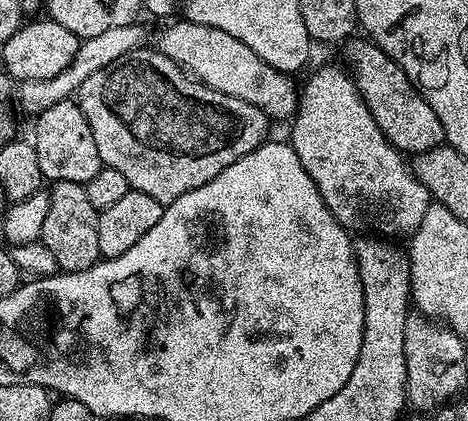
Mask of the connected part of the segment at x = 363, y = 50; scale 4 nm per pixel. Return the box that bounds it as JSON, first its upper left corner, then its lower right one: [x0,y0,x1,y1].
[344,39,445,155]

